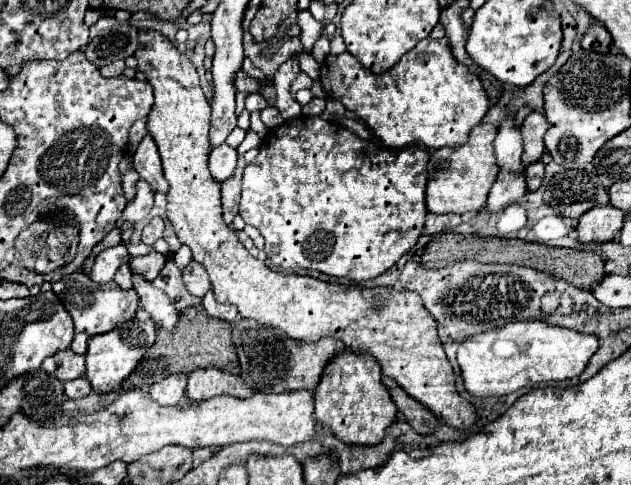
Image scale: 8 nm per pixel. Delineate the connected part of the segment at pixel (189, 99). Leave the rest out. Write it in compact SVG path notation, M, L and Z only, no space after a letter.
M138 29L138 35L140 35L138 49L134 53L134 57L138 59L138 71L142 71L148 83L154 87L154 105L148 113L146 127L158 145L162 167L164 167L164 177L170 183L170 189L166 193L166 199L168 199L166 213L176 229L178 239L184 245L188 245L192 249L192 257L206 267L216 299L222 303L236 305L242 317L256 319L262 325L282 329L288 337L294 337L302 343L314 343L314 341L320 341L322 337L332 337L332 339L340 339L342 343L346 343L346 347L354 353L372 355L380 363L382 375L394 379L402 389L406 389L410 397L426 405L426 409L430 409L448 427L456 431L470 431L478 419L476 407L456 391L456 377L452 373L452 367L440 343L436 321L434 317L430 317L430 311L422 305L422 297L418 297L418 293L404 291L404 289L396 291L394 287L376 287L376 289L360 287L358 289L356 285L324 283L308 275L294 275L294 273L284 275L284 273L272 271L260 259L250 257L248 249L244 249L236 233L228 229L228 225L224 223L222 209L220 209L220 185L212 181L210 171L206 169L206 161L210 153L210 141L208 141L210 103L206 101L200 89L196 67L160 31Z

